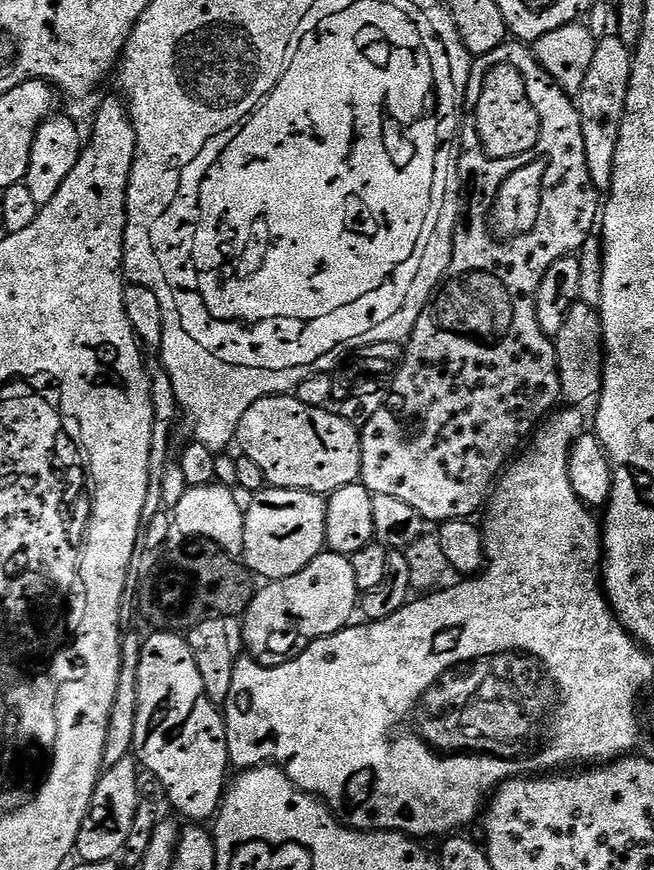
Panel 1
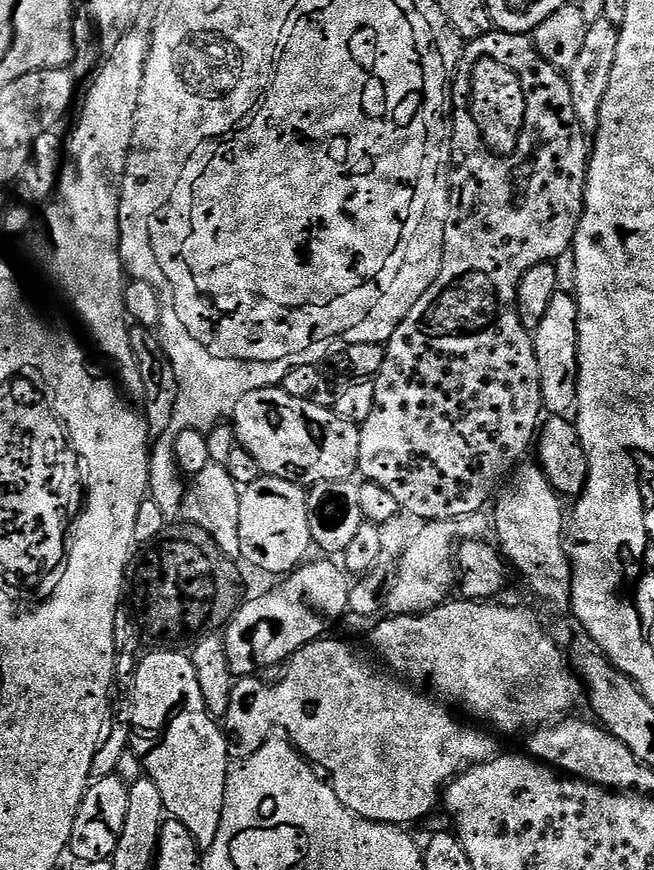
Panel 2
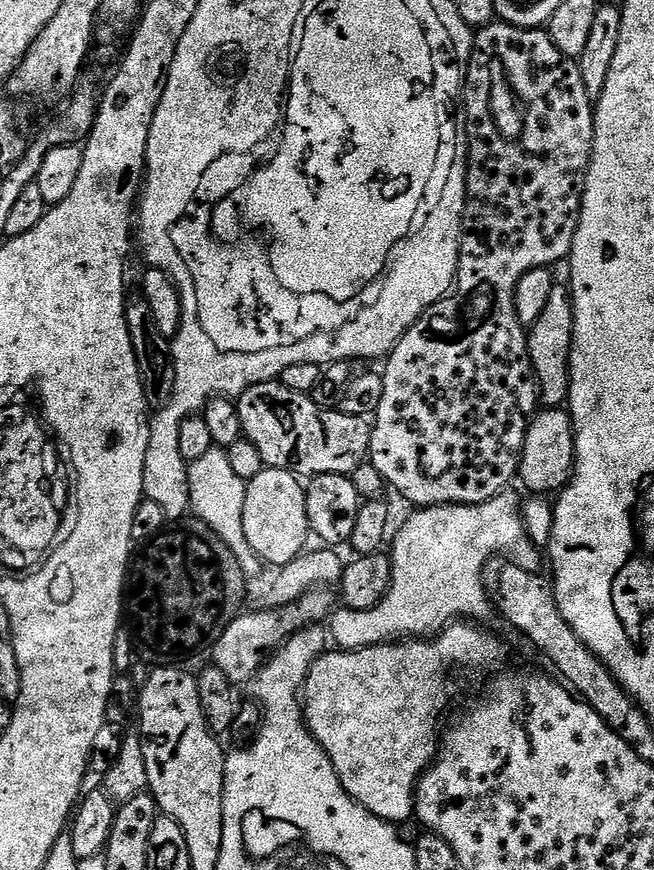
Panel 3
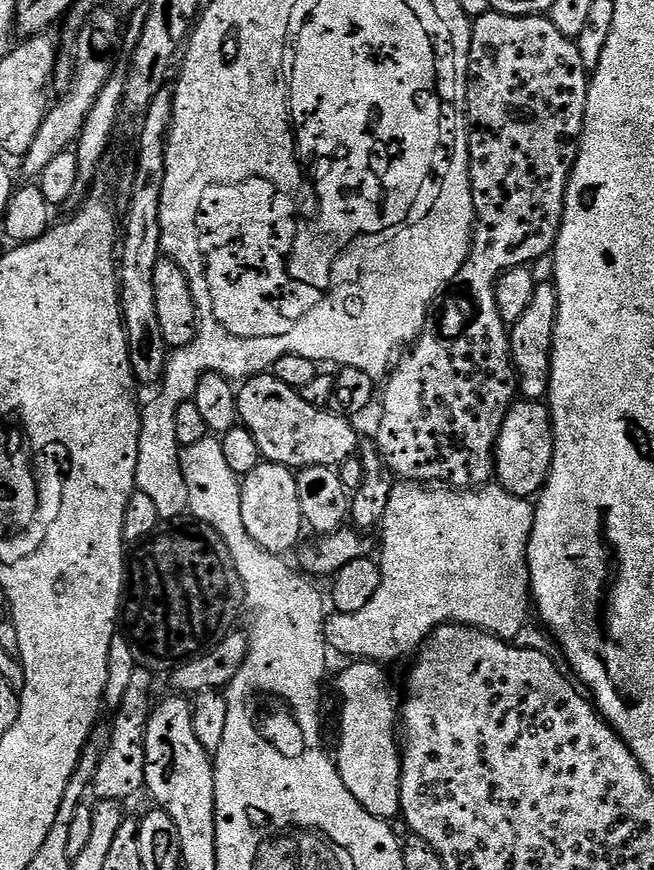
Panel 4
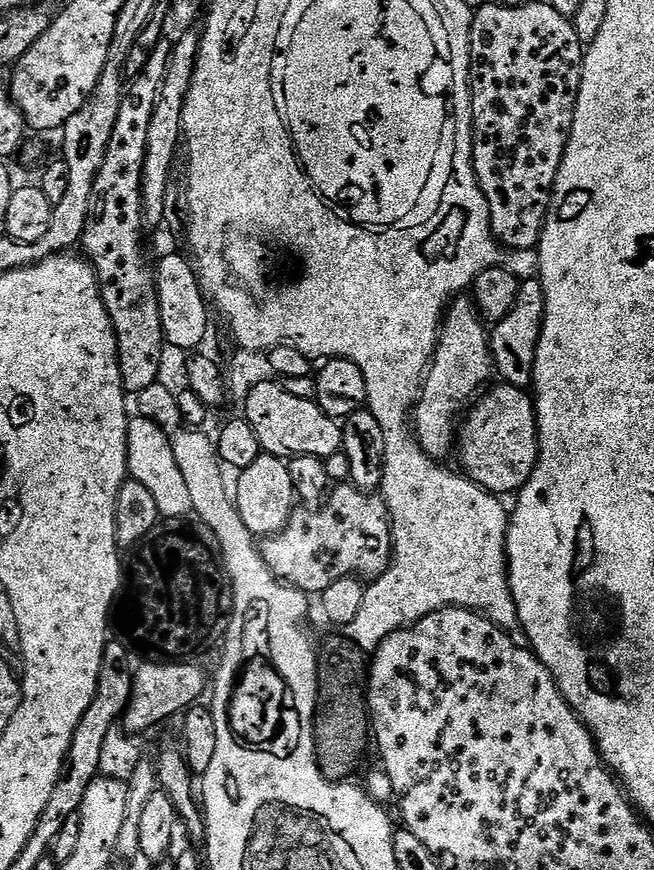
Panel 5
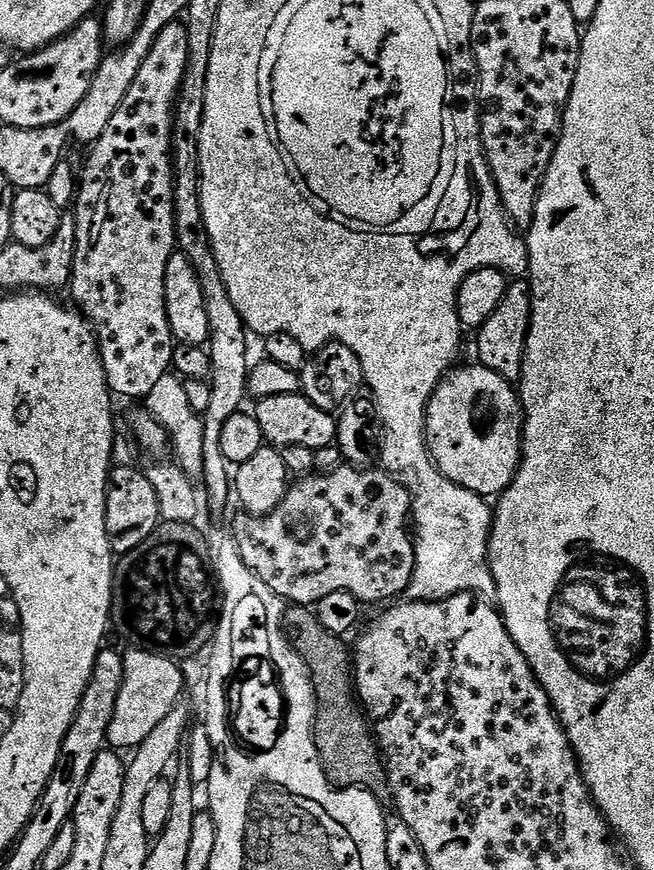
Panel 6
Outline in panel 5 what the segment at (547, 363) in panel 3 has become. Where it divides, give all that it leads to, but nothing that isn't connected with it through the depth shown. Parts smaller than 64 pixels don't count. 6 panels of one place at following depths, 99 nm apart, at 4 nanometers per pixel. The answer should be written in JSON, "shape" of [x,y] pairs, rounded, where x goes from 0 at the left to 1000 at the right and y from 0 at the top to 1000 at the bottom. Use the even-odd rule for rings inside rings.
{"shape":[[[824,321],[797,322],[791,343],[784,354],[765,369],[749,377],[752,392],[752,416],[763,436],[772,441],[784,441],[787,446],[812,447],[817,430],[817,411],[823,402],[823,389],[829,384],[832,362],[835,361],[835,343]]]}

